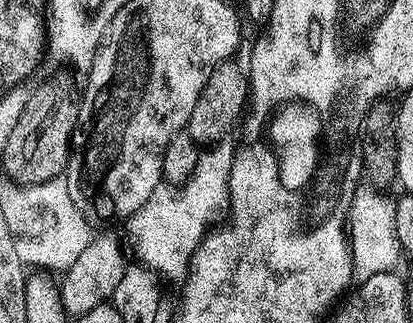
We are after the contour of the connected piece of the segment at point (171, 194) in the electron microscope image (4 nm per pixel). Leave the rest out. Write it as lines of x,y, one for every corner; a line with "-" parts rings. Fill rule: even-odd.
218,152
215,156
199,155
198,165
192,178
177,190
170,186
159,186
144,202
144,206
129,217
130,234
134,238
137,258
143,265
159,277
185,277
190,271
190,260
198,248
202,237
208,231
210,219
218,211
225,209
230,195
229,155

